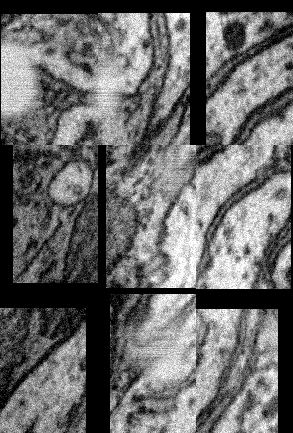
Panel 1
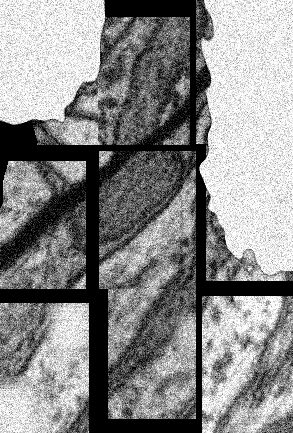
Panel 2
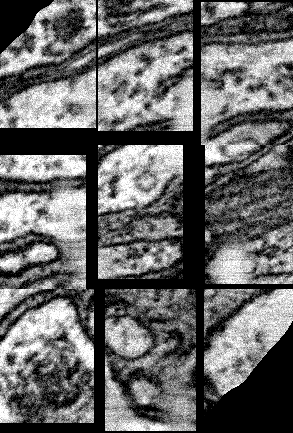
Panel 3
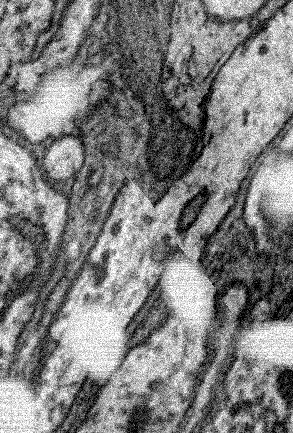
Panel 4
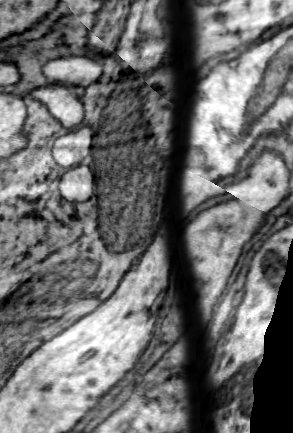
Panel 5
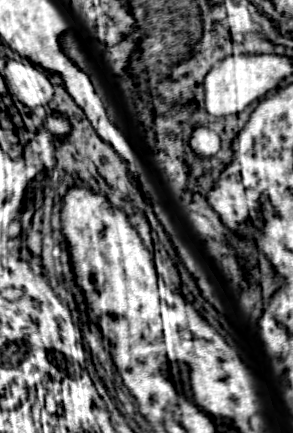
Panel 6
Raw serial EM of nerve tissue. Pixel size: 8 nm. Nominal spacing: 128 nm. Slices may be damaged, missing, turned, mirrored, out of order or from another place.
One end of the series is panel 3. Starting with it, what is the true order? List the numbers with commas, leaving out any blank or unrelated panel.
3, 1, 5, 2, 6, 4

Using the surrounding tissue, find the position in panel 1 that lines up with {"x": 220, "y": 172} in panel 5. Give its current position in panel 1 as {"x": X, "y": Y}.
{"x": 217, "y": 149}

